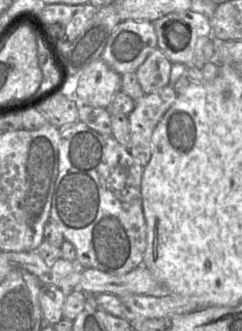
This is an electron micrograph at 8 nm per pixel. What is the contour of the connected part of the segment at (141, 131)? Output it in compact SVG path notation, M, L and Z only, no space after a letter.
M172 86L163 87L151 94L145 94L136 102L128 115L130 131L130 154L145 167L152 156L152 134L155 127L174 104L177 92Z

